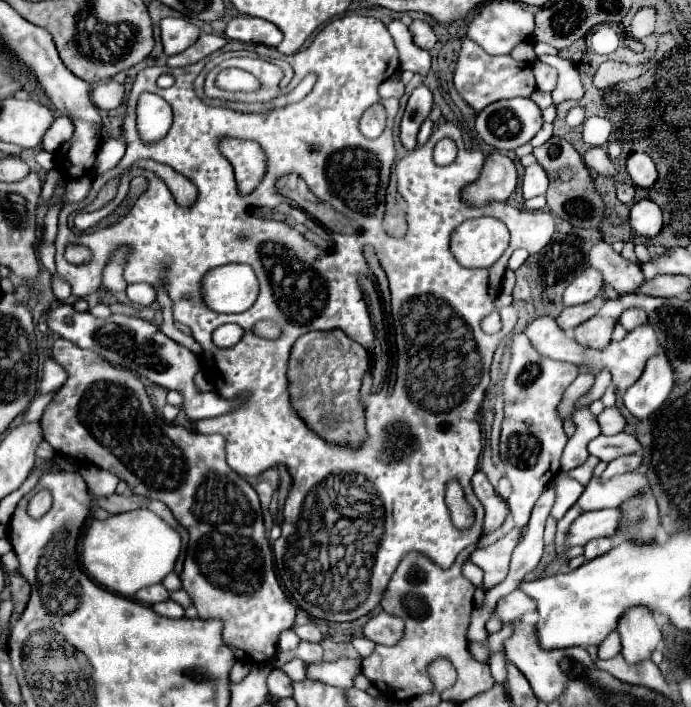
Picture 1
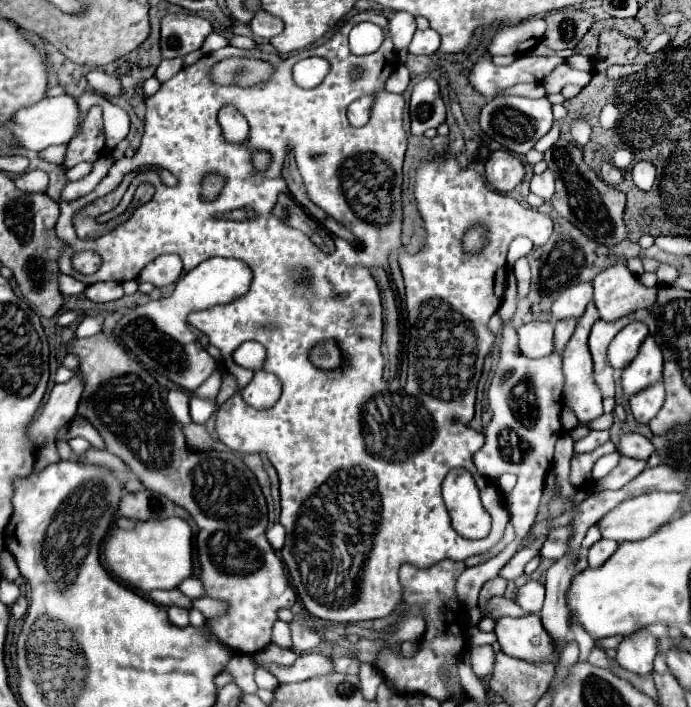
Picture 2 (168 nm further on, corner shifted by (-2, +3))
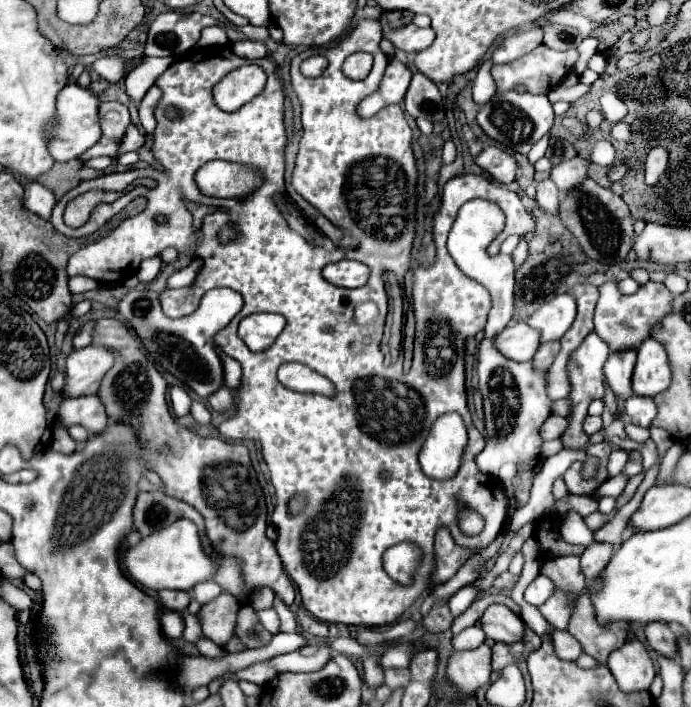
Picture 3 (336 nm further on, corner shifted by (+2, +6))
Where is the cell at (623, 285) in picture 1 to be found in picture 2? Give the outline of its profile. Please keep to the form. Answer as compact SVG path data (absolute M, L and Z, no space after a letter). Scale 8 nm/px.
M616 263L592 281L594 303L604 321L618 321L638 309L650 309L656 303L658 289L640 285L638 277L622 263Z

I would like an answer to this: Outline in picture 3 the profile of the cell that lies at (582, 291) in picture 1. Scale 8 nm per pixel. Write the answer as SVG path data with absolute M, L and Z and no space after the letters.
M560 294L552 302L546 302L538 308L530 318L528 324L542 332L542 342L560 340L564 332L572 326L576 318L576 298L572 294Z

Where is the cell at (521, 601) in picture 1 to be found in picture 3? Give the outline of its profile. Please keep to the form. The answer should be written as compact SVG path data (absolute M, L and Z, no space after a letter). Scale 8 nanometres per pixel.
M538 574L536 580L528 584L528 588L524 592L524 600L528 604L532 604L532 606L540 606L540 604L544 604L550 598L552 590L554 590L552 580L546 578L546 576L542 576L542 574Z

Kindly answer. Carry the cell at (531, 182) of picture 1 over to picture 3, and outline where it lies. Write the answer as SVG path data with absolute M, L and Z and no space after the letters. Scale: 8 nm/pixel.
M544 178L536 182L536 202L546 210L546 212L558 212L558 202L560 202L560 192L552 178Z

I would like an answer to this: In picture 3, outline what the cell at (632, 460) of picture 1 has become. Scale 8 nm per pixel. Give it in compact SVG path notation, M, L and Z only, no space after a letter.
M630 452L630 454L628 454L628 462L626 462L626 466L624 466L622 472L624 472L628 478L632 478L632 476L636 476L636 474L642 472L640 452Z

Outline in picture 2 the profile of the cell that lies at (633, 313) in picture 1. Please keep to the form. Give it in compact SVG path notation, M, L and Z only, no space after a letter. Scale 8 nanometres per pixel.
M634 321L634 323L626 325L614 337L614 341L608 347L608 363L612 365L616 375L620 375L622 369L626 369L628 363L632 363L632 359L636 357L642 341L646 337L648 337L648 327L640 321Z

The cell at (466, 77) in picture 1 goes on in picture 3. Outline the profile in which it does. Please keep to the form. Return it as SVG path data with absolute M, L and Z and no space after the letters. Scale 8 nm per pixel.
M538 46L536 50L532 50L530 54L518 58L516 62L508 62L508 64L494 64L492 66L492 78L498 84L500 92L508 92L512 90L516 84L524 84L528 88L528 92L532 94L548 94L556 84L560 84L560 80L572 70L574 62L578 58L576 50L566 50L566 52L556 52L548 46Z

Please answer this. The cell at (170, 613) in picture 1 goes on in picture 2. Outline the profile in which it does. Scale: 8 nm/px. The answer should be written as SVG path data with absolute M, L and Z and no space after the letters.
M170 607L168 609L168 615L170 615L170 621L178 627L188 627L190 621L188 621L188 611L186 609L180 609L180 607Z

